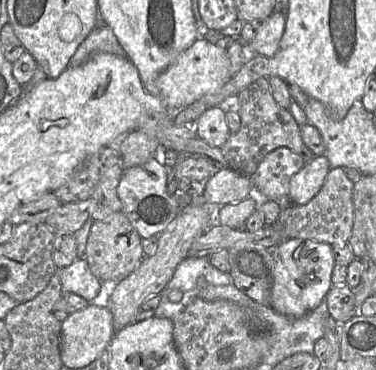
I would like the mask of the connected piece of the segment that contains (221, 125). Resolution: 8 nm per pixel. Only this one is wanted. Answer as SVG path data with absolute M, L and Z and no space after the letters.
M222 108L207 109L196 122L197 136L213 147L221 147L229 137L230 130Z

